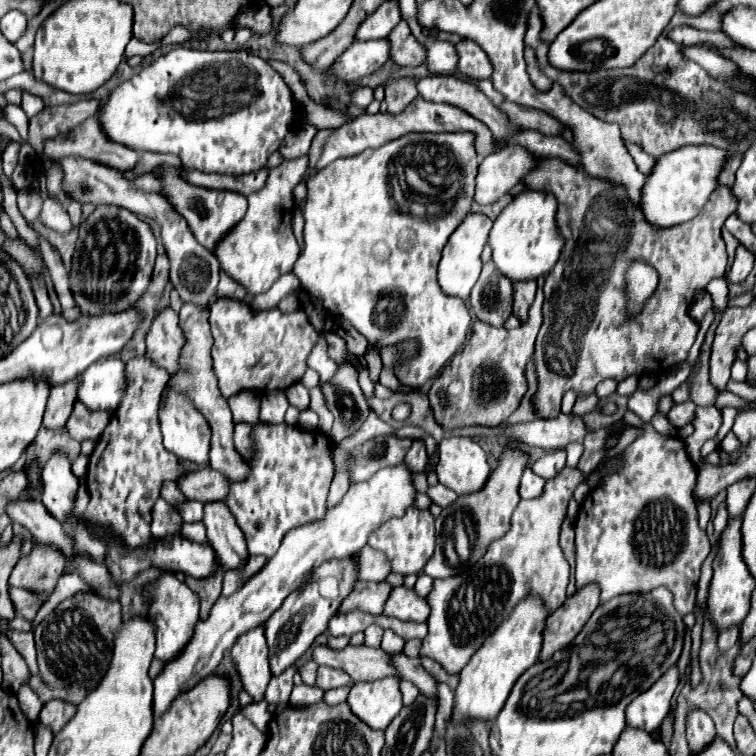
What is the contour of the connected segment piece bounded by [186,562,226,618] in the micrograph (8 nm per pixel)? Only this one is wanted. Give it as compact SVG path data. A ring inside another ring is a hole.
M218 562L216 576L210 576L208 580L196 580L194 576L186 576L186 584L200 596L200 618L206 618L212 604L222 592L222 578L224 578L224 566Z

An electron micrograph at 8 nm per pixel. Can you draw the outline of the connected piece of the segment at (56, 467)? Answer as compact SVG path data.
M54 454L44 464L42 482L42 502L48 508L48 512L60 522L68 520L78 492L78 478L74 476L70 462L64 454Z

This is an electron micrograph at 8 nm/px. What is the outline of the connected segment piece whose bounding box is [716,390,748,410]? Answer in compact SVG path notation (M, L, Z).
M722 390L720 392L720 396L718 396L718 400L716 400L716 406L722 410L724 406L734 406L734 408L744 408L748 402L746 400L742 400L742 398L738 398L738 396L734 396L732 392L728 392L728 390Z

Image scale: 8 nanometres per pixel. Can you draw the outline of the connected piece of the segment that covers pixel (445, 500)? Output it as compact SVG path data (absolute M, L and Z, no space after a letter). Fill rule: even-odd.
M434 484L434 486L428 486L428 498L434 502L434 504L438 504L438 506L450 506L458 496L452 492L452 490L448 490L448 488L444 488L444 484Z

